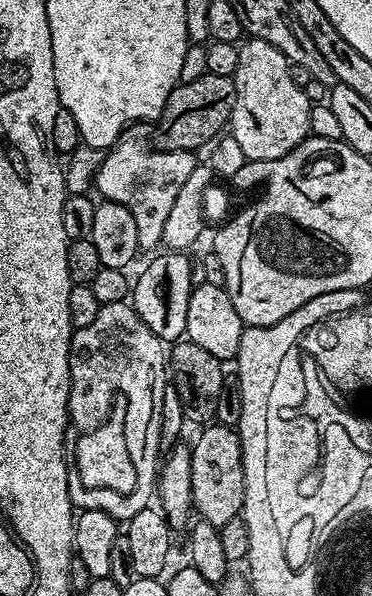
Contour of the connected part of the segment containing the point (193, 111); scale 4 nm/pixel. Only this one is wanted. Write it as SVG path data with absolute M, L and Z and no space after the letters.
M206 72L193 83L179 83L172 95L168 95L164 111L153 122L154 148L164 151L198 151L201 145L209 146L229 126L235 103L236 87L233 76L225 77Z

